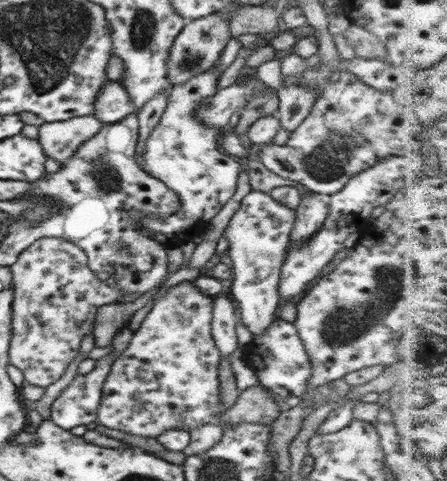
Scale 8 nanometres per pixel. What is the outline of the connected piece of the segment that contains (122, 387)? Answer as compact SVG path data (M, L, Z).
M185 280L171 286L165 291L165 295L152 303L153 307L151 307L151 311L145 316L145 320L139 326L139 330L134 332L129 347L121 354L120 358L112 362L109 375L103 386L103 395L99 404L99 410L97 410L97 418L95 420L97 423L101 424L101 426L107 426L107 428L116 428L123 432L135 434L135 436L157 438L159 433L167 431L167 429L190 430L209 422L216 422L218 416L220 416L219 411L221 411L223 404L219 401L220 381L218 378L221 356L212 338L213 300L215 300L215 296L202 293L199 291L199 288L195 287L193 281Z

